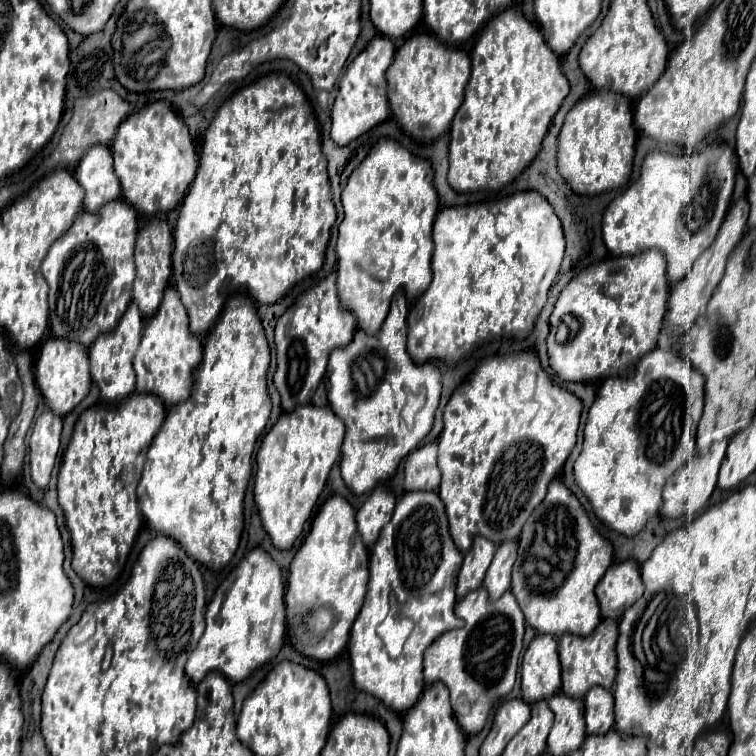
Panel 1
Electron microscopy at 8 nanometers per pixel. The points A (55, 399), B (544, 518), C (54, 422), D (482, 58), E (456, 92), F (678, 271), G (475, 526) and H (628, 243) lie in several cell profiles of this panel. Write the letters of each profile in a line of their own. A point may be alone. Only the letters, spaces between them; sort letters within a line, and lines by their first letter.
A
B
C
D
E
F H
G

